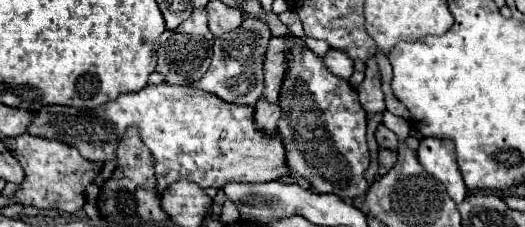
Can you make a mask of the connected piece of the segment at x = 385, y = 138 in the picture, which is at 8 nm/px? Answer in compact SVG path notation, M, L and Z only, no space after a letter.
M380 125L380 127L376 129L376 141L378 141L378 145L384 147L384 149L392 149L392 151L398 149L398 137L396 137L390 129L386 129L384 125Z

